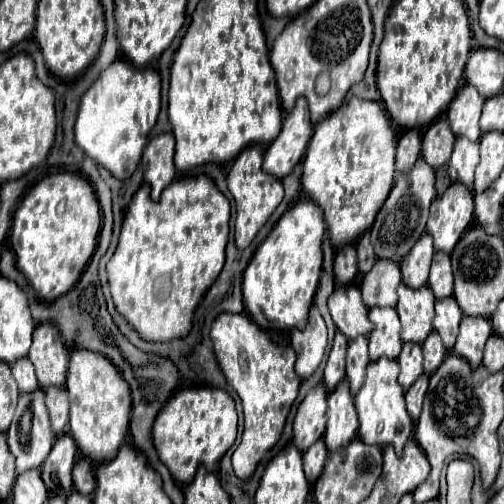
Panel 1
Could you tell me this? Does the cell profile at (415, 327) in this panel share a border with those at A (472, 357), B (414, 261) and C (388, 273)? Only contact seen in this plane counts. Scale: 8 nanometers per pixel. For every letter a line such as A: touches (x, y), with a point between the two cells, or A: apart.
A: apart
B: touches (411, 287)
C: touches (396, 294)

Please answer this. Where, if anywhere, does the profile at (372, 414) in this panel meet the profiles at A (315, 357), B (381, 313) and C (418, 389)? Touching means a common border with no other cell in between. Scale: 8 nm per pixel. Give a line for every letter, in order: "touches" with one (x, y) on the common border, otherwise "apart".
A: apart
B: touches (384, 357)
C: touches (406, 407)

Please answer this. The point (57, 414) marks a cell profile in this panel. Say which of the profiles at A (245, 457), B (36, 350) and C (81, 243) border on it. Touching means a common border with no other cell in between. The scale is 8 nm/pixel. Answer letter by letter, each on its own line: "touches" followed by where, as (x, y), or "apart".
A: apart
B: touches (54, 385)
C: apart

